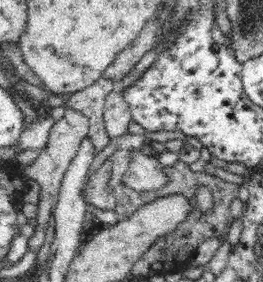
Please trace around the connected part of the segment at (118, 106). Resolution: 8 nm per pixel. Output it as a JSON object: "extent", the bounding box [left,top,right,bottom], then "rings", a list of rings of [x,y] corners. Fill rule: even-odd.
{"extent":[103,89,133,142],"rings":[[[117,89],[105,98],[103,121],[109,142],[130,133],[128,128],[133,122],[131,110],[122,92]]]}

